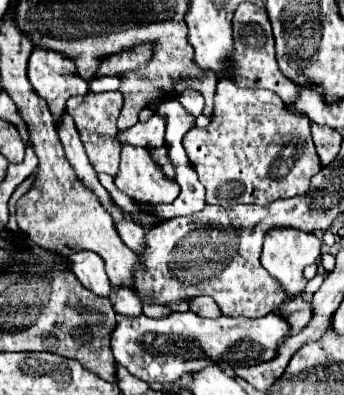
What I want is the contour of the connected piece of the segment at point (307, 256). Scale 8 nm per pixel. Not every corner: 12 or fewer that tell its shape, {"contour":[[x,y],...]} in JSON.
{"contour":[[271,228],[263,268],[289,296],[305,288],[303,268],[317,262],[313,232]]}

